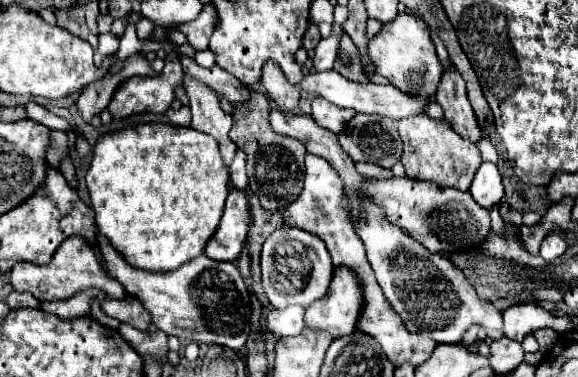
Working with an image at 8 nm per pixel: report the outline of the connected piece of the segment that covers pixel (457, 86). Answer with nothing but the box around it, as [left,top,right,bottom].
[436,68,484,144]

